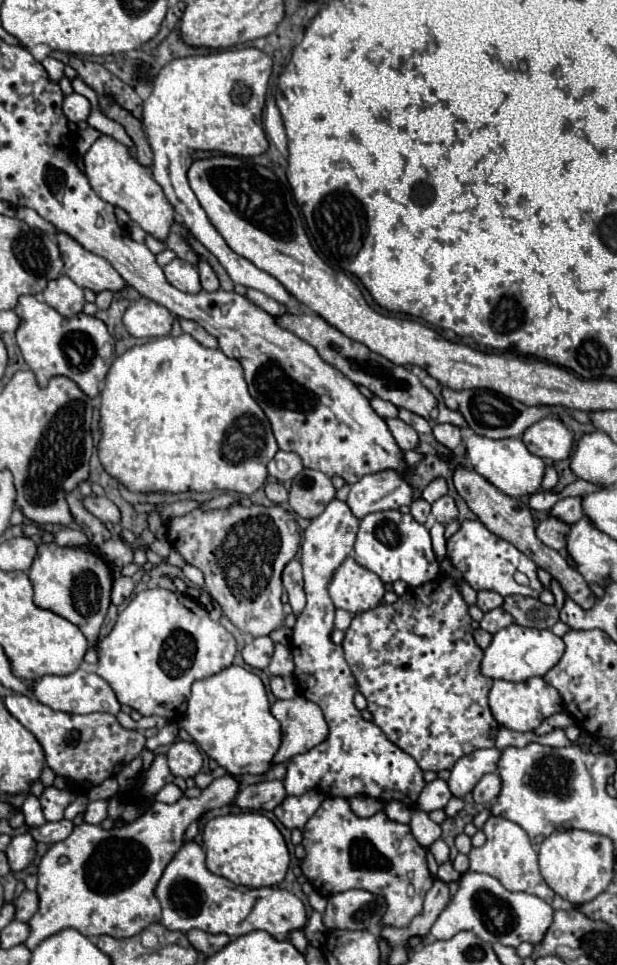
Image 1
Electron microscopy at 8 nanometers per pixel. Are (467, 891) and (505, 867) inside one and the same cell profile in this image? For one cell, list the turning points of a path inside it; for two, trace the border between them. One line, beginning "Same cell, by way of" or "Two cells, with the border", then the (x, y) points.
Two cells, with the border (469, 869), (472, 872), (481, 872), (495, 876), (502, 883), (502, 886), (505, 886), (510, 892), (527, 892), (551, 904)

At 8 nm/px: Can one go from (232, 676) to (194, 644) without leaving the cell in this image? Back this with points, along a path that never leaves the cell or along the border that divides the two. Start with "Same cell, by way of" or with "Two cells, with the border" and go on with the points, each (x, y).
Two cells, with the border (178, 722), (187, 710), (187, 703), (191, 696), (193, 683), (202, 678), (209, 678), (220, 672), (222, 668), (227, 668), (233, 664)

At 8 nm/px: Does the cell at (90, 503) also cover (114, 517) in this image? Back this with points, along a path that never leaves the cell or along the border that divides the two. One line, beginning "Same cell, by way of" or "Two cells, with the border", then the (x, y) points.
Same cell, by way of (92, 506)

